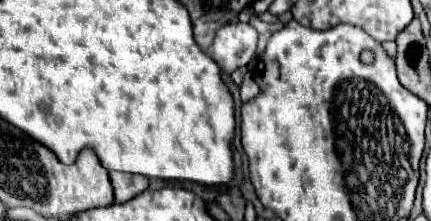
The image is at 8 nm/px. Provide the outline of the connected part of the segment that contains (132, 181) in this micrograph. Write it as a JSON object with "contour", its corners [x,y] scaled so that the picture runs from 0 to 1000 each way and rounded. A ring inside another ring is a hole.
{"contour":[[[255,774],[255,819],[265,846],[269,919],[292,919],[343,855],[343,801],[334,792],[297,792],[278,774]]]}

